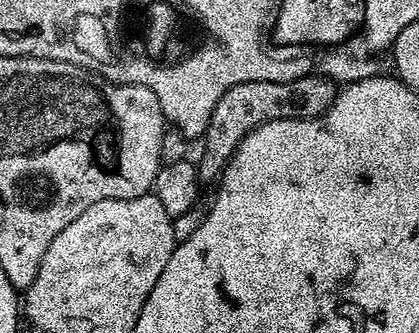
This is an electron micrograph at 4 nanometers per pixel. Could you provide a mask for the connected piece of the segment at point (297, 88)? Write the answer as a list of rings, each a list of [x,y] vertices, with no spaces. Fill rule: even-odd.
[[[315,74],[298,78],[293,84],[242,82],[238,86],[230,86],[230,90],[226,90],[226,94],[218,98],[218,106],[214,106],[214,114],[210,114],[210,122],[202,137],[204,153],[198,159],[201,181],[215,181],[236,153],[242,138],[258,126],[275,120],[309,120],[320,116],[332,105],[337,91],[336,84]]]

